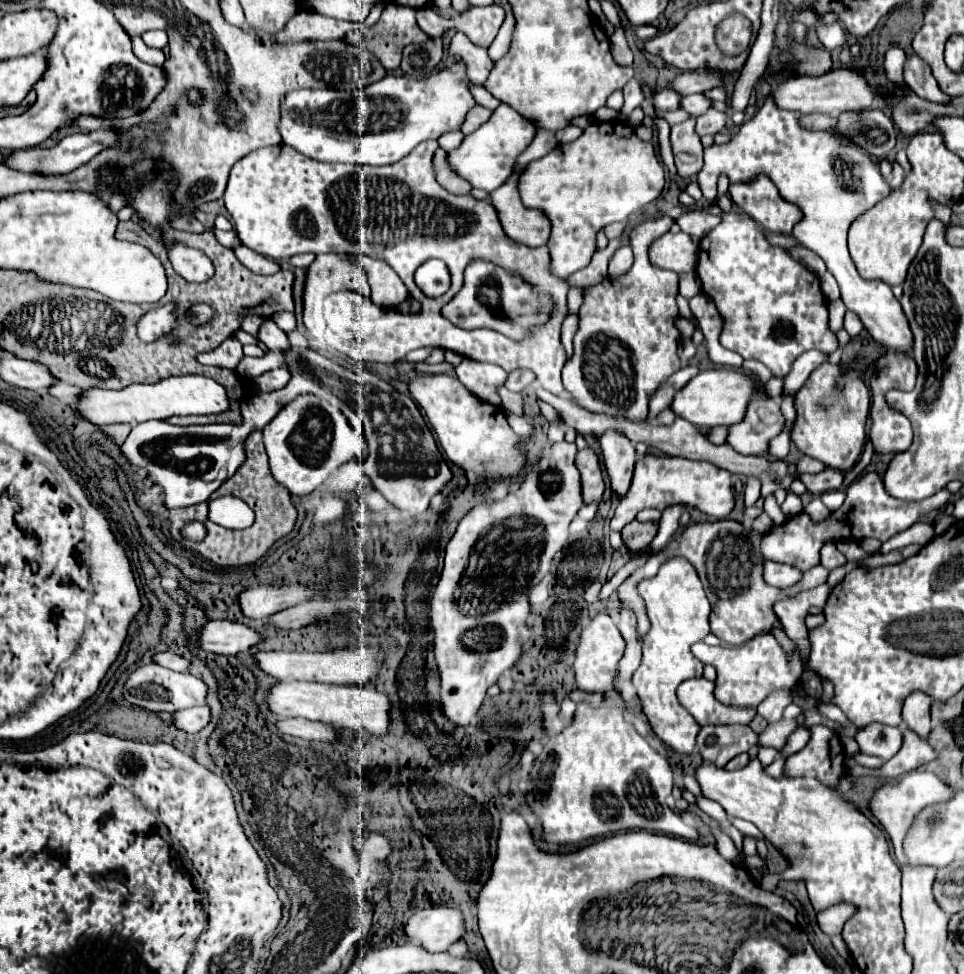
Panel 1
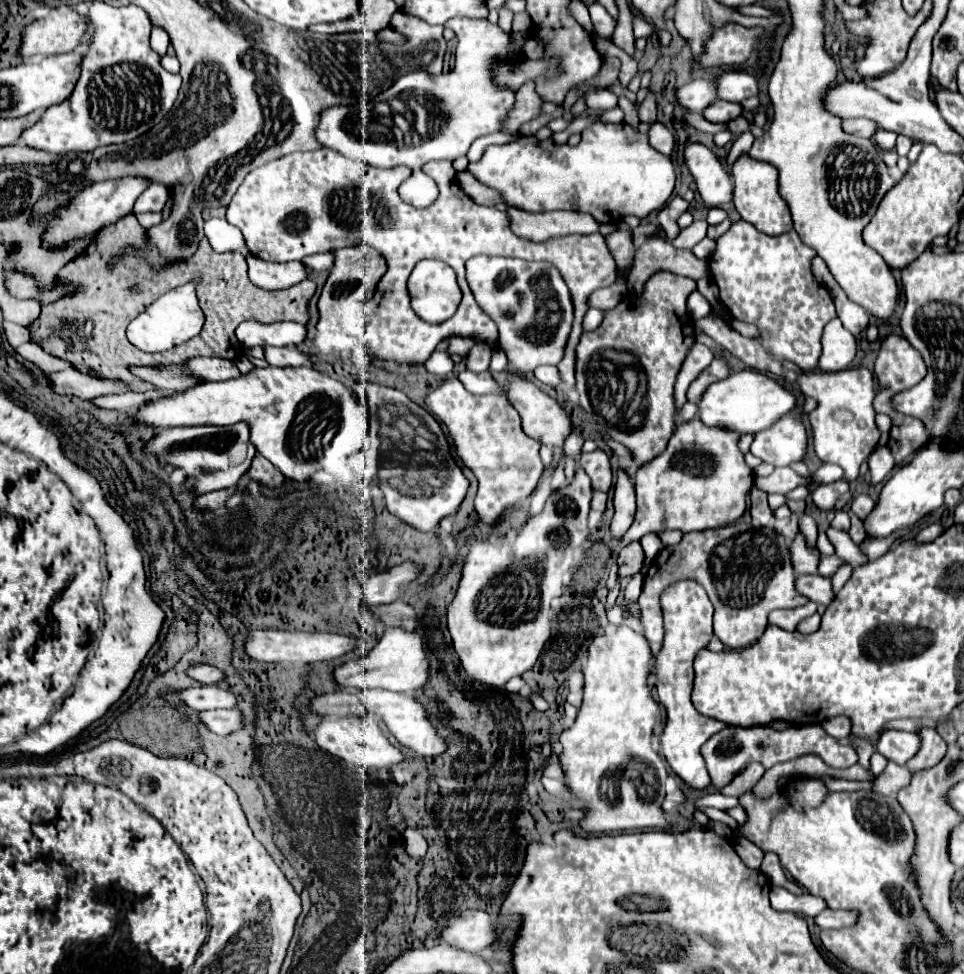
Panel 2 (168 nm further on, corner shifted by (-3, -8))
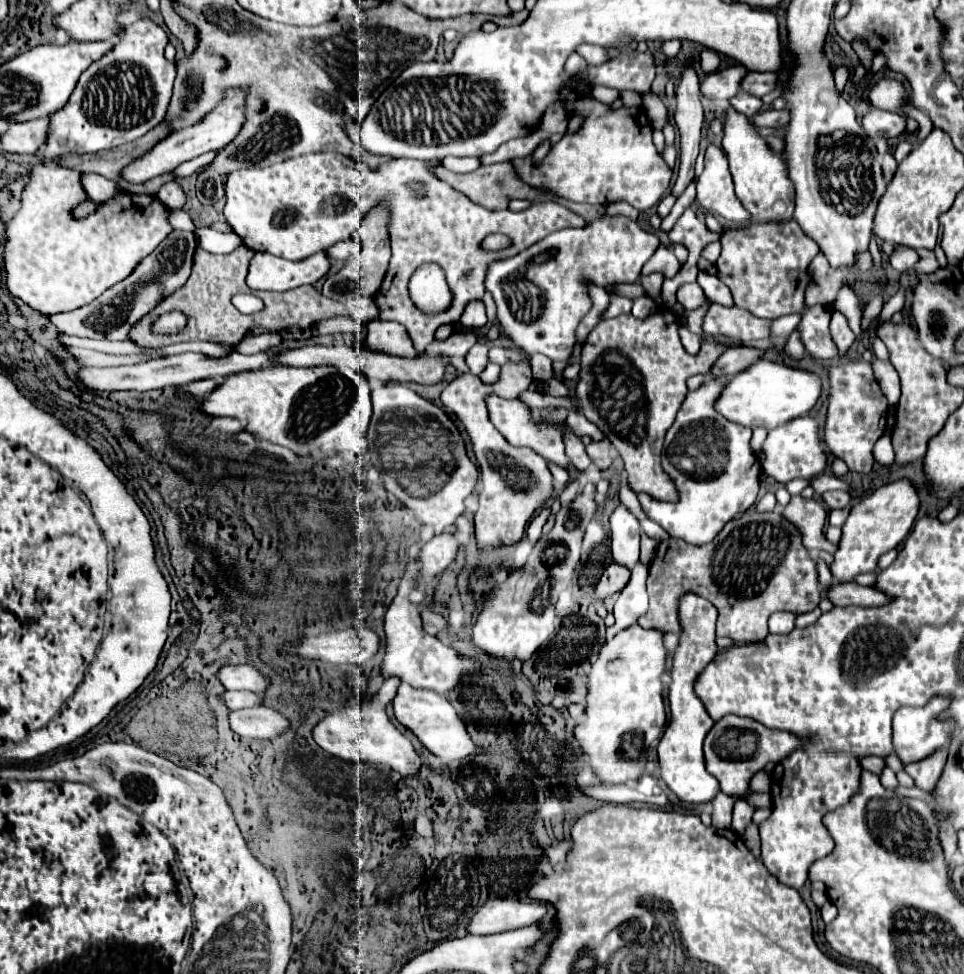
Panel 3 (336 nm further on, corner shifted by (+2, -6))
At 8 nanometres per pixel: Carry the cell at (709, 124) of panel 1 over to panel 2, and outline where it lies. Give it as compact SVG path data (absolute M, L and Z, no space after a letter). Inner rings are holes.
M742 115L742 117L734 119L734 121L728 121L728 131L738 137L738 135L742 135L744 131L750 131L750 123L748 123L748 119Z

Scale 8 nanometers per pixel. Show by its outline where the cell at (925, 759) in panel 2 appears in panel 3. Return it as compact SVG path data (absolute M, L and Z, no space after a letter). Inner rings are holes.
M939 747L931 755L927 755L925 759L903 765L903 771L913 777L915 785L919 789L933 791L933 787L935 787L935 783L939 779L939 771L943 771L945 759L947 759L947 749L945 747Z

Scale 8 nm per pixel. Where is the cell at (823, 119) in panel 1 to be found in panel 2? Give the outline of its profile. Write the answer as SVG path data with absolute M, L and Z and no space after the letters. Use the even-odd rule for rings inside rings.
M846 119L844 121L844 131L848 133L854 133L858 137L872 137L876 133L878 125L874 121L868 121L868 119Z

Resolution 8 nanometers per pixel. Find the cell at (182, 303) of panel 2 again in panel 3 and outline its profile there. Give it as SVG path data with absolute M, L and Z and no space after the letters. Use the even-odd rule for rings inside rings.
M171 311L161 315L151 325L151 331L157 335L175 335L187 327L187 315L181 311Z

